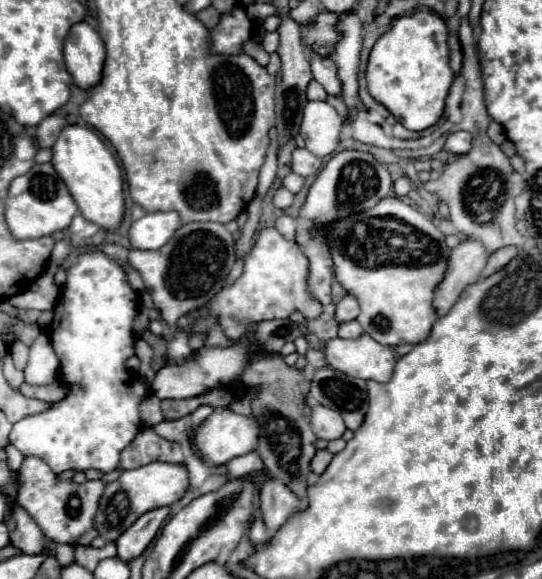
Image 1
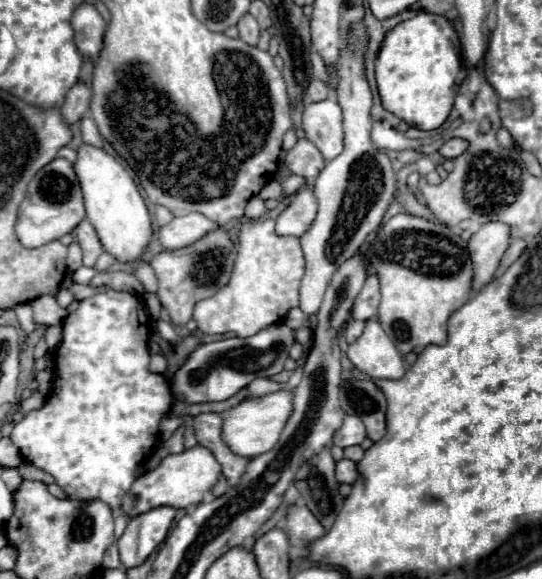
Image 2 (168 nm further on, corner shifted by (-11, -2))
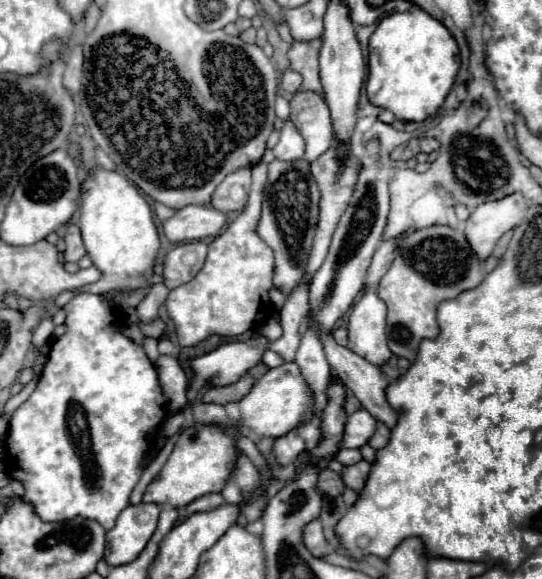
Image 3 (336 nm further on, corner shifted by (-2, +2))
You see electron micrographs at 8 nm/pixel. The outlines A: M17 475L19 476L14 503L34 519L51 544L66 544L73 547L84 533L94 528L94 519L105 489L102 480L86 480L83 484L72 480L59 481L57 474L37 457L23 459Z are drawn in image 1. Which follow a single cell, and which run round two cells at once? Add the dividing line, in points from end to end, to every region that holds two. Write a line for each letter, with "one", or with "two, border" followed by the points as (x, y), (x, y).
A: one

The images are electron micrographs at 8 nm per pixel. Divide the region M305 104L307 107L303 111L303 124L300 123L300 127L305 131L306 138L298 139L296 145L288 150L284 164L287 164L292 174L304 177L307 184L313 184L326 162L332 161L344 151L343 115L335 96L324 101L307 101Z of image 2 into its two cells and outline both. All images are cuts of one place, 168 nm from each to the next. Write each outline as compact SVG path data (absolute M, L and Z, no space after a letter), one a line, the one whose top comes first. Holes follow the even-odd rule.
M337 97L305 104L300 127L306 138L321 151L325 162L332 161L344 151L343 115Z
M300 138L296 141L296 145L288 150L284 164L287 164L292 174L304 177L307 184L313 184L326 162L314 143L307 138Z

